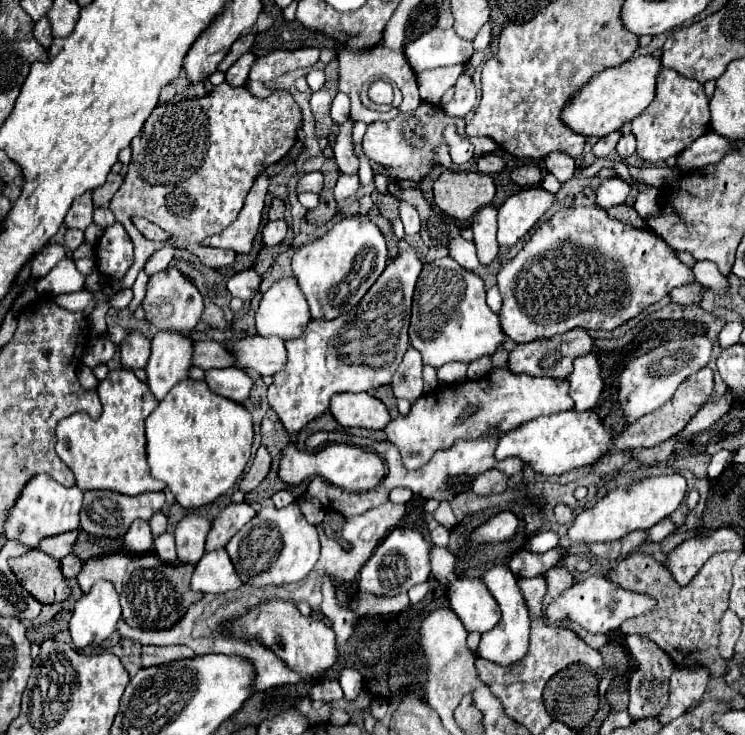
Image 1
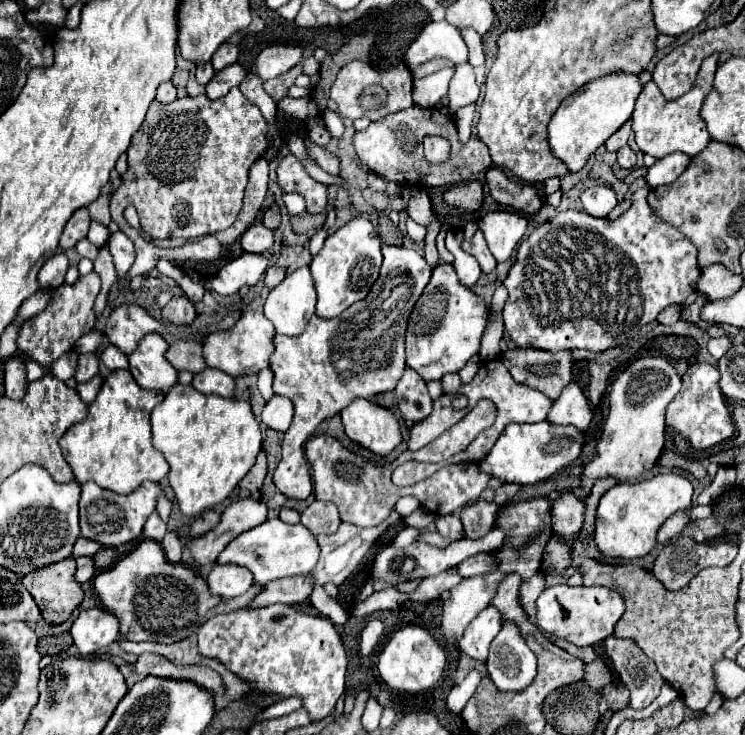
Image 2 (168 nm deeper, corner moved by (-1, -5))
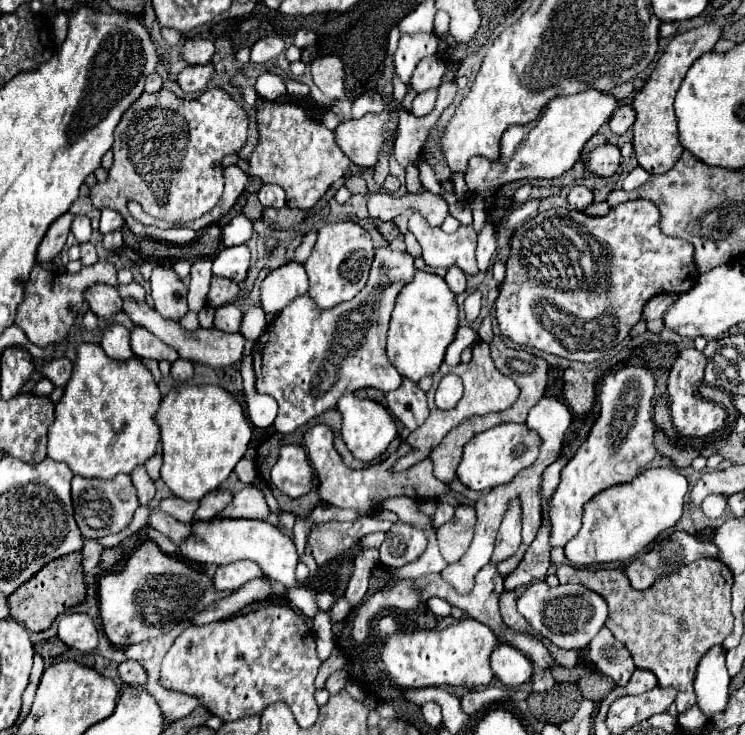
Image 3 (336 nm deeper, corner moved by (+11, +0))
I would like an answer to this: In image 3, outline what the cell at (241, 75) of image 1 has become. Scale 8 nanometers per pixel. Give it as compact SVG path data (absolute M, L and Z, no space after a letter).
M202 64L202 66L188 66L178 74L178 84L184 92L202 92L206 84L214 76L214 66L212 64Z

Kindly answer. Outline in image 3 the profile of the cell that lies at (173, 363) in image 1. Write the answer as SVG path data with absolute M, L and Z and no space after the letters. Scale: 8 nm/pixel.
M110 324L100 340L102 350L112 358L112 360L132 360L136 354L130 348L130 330L126 330L120 324Z

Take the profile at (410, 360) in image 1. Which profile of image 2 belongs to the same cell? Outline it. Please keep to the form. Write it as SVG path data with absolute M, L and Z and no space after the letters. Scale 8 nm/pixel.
M406 367L404 377L396 387L396 399L402 417L412 423L426 419L432 411L432 399L426 389L426 381L420 379L420 375L410 367Z

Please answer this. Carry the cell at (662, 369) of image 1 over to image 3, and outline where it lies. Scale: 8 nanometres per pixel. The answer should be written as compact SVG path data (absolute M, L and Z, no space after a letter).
M628 364L618 368L616 372L606 374L600 380L600 414L586 438L586 442L578 448L576 456L564 466L560 476L560 486L556 488L550 500L550 522L552 546L566 546L580 530L582 506L598 492L630 482L640 474L646 464L654 458L654 432L656 426L652 422L654 414L654 398L656 380L646 366Z

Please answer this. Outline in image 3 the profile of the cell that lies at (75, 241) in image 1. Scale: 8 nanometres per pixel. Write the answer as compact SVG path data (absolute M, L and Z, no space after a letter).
M82 242L80 244L80 262L84 266L92 266L98 262L98 254L96 254L96 248L90 244L90 242Z

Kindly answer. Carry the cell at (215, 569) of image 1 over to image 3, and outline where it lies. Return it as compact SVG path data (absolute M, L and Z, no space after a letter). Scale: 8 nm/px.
M244 560L244 562L232 562L232 564L224 564L218 566L216 574L214 574L214 586L218 590L238 590L240 586L244 586L248 580L260 576L260 566Z

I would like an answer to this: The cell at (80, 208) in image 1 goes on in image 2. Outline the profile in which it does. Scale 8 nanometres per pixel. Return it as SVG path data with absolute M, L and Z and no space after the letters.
M78 209L72 217L70 217L70 221L68 221L68 225L64 227L64 233L62 233L62 237L60 237L60 249L72 249L74 245L76 245L76 241L80 241L80 239L84 239L86 237L86 233L88 233L88 227L90 227L90 215L88 215L88 209Z

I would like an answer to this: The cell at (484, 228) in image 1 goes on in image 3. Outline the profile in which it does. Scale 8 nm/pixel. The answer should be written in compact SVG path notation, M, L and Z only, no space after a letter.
M414 212L408 220L408 230L416 236L422 246L422 258L430 268L458 266L466 274L478 274L476 266L476 230L472 226L460 226L454 234L432 228L428 222Z

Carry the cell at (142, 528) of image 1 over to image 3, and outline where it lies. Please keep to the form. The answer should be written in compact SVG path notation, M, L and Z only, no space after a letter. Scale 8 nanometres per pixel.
M144 466L136 468L136 472L132 472L130 476L132 476L132 482L134 482L136 490L138 490L138 502L140 502L140 506L148 506L150 500L154 498L154 484L148 478L148 474L144 472Z

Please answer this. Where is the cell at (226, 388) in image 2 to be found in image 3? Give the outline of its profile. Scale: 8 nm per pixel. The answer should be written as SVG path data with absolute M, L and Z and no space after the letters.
M178 358L174 364L172 364L172 378L176 382L188 382L194 378L194 364L188 362L188 360L182 360Z

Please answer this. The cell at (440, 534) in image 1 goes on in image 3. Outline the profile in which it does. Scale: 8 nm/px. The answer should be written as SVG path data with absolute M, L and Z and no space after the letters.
M438 502L438 508L436 508L434 516L432 516L434 528L442 526L444 522L448 522L452 516L454 516L454 506L452 504L444 504L444 502Z

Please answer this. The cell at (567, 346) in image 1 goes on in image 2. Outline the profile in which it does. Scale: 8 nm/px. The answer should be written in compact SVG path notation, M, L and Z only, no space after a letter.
M508 349L500 355L502 363L520 385L544 391L552 401L572 381L570 351L540 351L540 349Z

